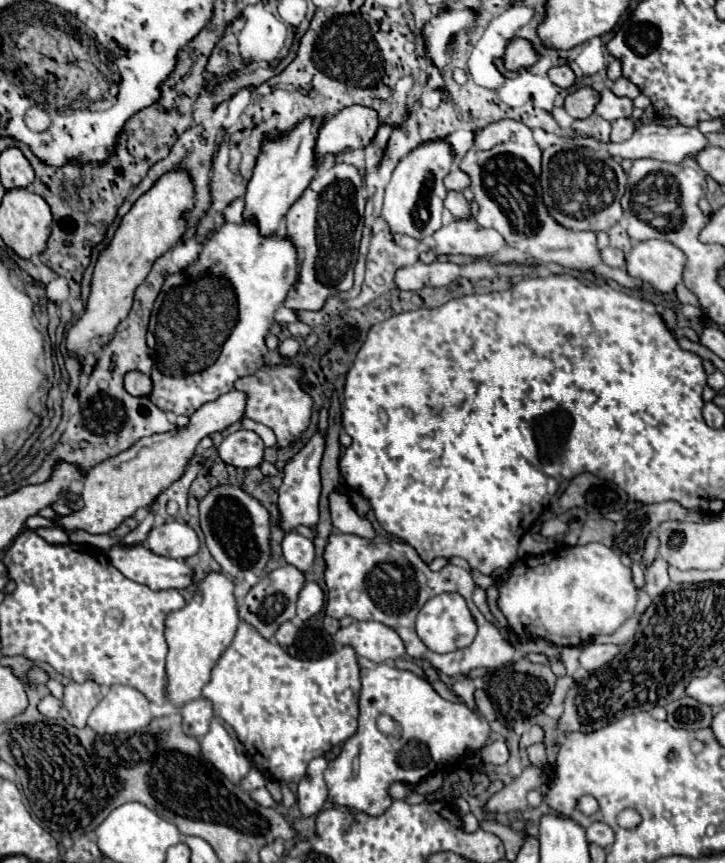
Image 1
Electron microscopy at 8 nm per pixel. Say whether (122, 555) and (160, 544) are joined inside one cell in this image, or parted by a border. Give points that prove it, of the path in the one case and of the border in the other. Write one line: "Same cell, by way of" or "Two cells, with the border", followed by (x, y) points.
Two cells, with the border (144, 543), (151, 552), (159, 556), (186, 561)

